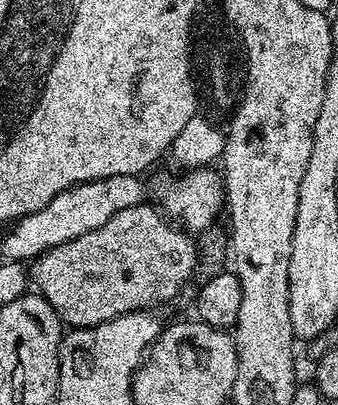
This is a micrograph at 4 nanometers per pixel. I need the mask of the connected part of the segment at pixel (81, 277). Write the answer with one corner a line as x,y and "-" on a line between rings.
141,202
133,208
121,209
105,225
84,233
34,258
29,279
34,290
53,305
60,320
68,328
101,325
113,317
134,311
151,311
167,303
187,282
197,267
197,243
186,230
180,229
158,206
147,207

